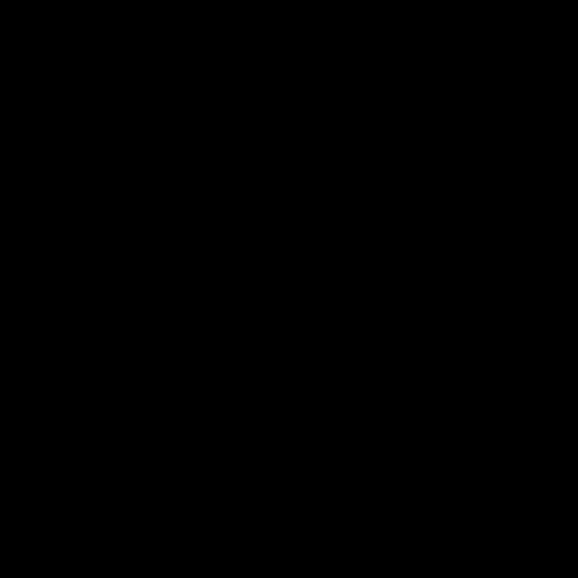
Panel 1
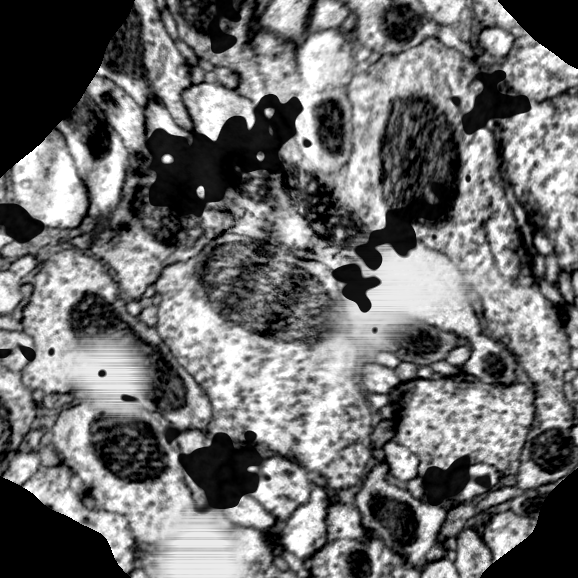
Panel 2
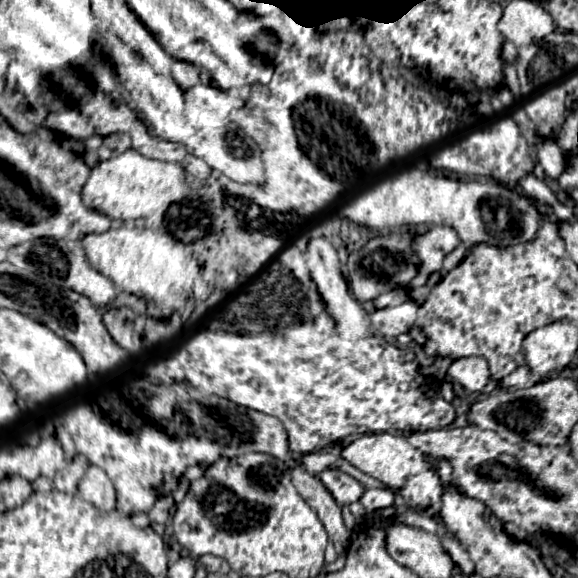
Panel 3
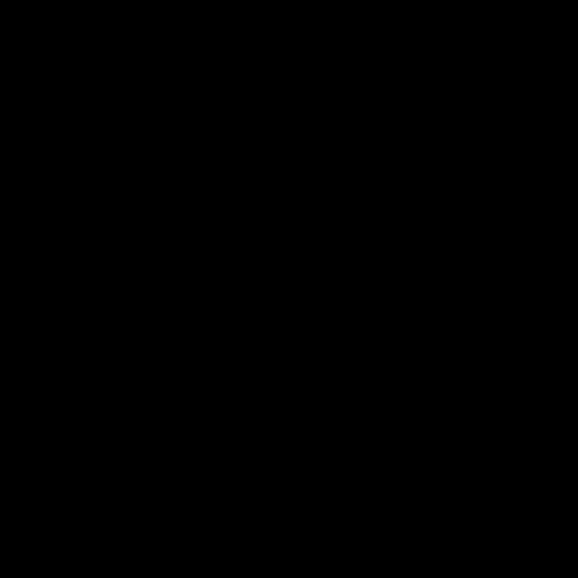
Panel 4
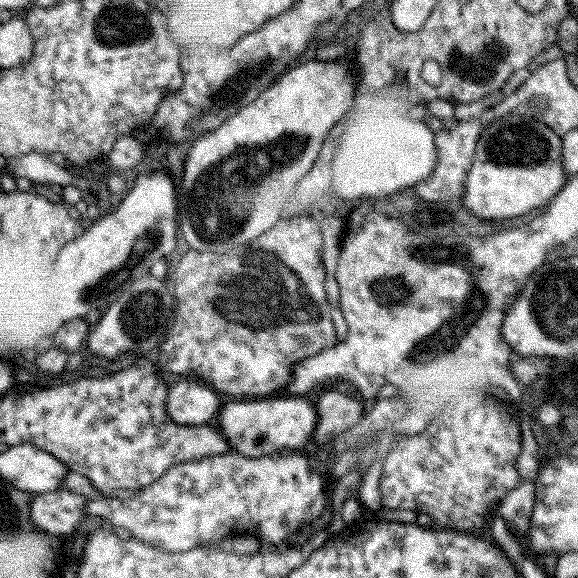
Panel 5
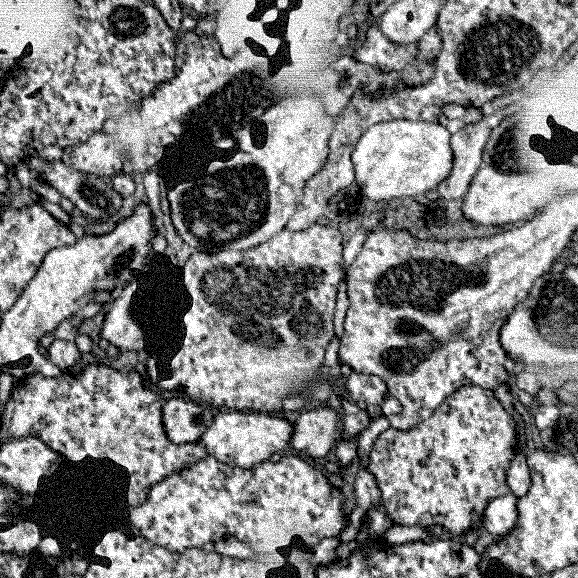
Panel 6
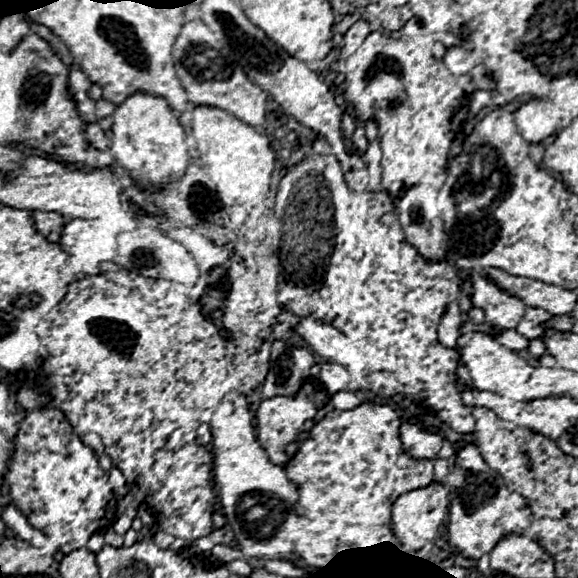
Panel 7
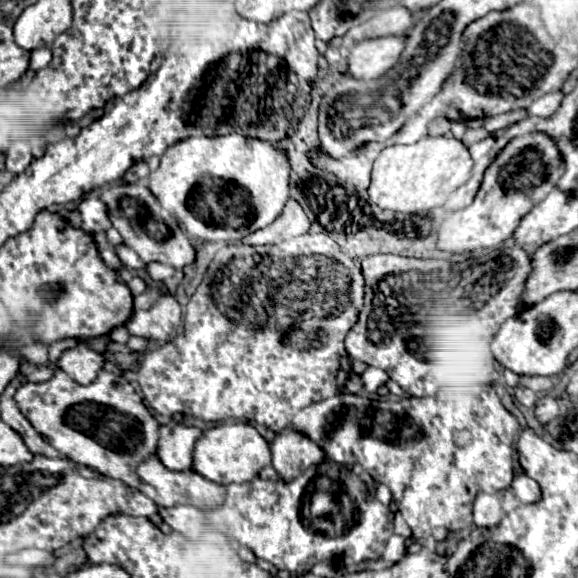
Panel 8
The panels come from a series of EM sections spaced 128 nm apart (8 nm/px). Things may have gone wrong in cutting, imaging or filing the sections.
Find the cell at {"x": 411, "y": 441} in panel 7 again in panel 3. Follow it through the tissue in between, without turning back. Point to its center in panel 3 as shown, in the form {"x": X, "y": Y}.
{"x": 472, "y": 372}

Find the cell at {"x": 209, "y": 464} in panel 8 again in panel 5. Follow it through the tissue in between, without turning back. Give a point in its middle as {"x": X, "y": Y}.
{"x": 257, "y": 429}

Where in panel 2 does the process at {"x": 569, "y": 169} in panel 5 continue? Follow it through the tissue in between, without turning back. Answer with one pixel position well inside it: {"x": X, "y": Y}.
{"x": 123, "y": 114}

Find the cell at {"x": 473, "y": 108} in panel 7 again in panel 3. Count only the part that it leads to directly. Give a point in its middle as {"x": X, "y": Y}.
{"x": 160, "y": 511}

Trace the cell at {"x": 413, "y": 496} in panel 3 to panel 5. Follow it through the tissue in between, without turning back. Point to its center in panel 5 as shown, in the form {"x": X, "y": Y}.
{"x": 190, "y": 404}

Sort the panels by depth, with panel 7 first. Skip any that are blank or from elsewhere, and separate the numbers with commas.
7, 3, 2, 8, 6, 5

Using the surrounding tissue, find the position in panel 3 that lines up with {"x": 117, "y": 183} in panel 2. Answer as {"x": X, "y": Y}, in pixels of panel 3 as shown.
{"x": 88, "y": 321}

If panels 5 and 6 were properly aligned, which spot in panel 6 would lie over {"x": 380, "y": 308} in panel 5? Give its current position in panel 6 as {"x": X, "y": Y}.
{"x": 379, "y": 304}

